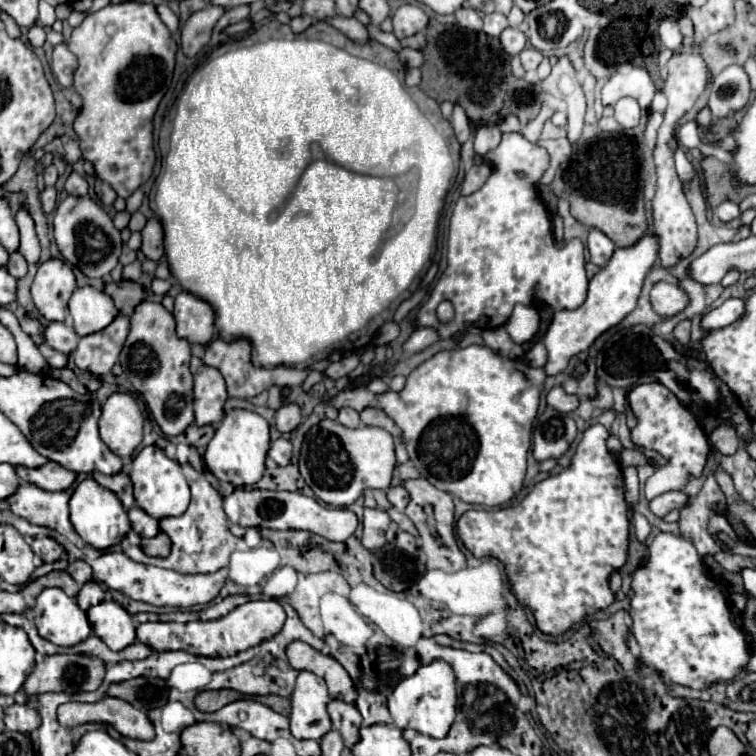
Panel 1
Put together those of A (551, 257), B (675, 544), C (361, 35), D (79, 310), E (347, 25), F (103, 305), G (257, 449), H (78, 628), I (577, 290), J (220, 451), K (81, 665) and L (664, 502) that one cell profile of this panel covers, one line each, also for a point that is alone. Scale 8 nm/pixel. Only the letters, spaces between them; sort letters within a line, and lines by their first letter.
A I
B
C E
D F
G J
H
K
L

